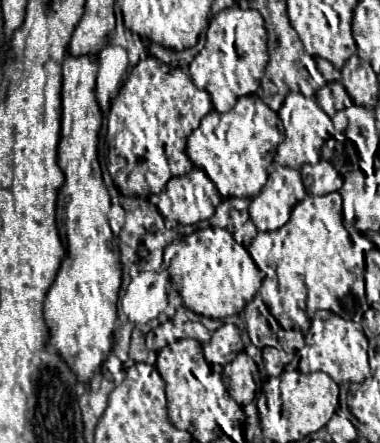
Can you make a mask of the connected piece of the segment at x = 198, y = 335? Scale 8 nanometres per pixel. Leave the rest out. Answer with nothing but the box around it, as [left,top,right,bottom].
[174,321,210,345]

